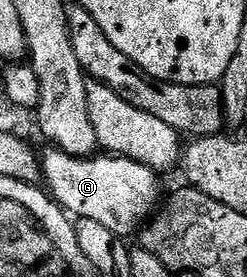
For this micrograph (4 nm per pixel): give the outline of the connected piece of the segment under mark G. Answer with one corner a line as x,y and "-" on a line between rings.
50,151
46,167
44,163
44,181
45,177
55,199
74,219
100,223
100,227
118,239
129,233
137,234
154,217
160,205
159,174
126,157
95,155
77,159
60,151

